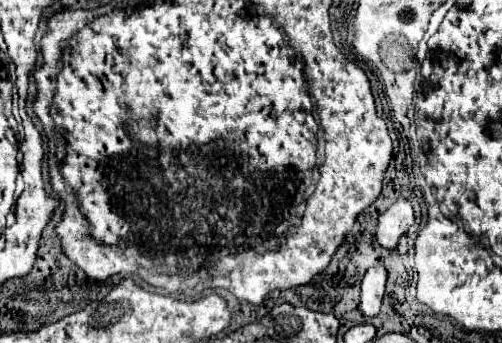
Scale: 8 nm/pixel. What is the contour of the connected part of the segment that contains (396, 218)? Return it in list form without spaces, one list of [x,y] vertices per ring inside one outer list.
[[[398,199],[388,211],[384,211],[378,219],[376,241],[386,247],[394,249],[398,239],[414,225],[414,209],[406,199]]]

